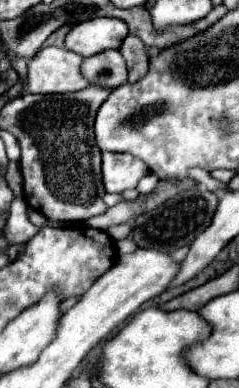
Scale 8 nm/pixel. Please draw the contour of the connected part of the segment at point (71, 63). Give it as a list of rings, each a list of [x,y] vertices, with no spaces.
[[[42,48],[28,62],[28,92],[30,94],[64,94],[86,88],[80,64],[82,56],[66,48]]]

